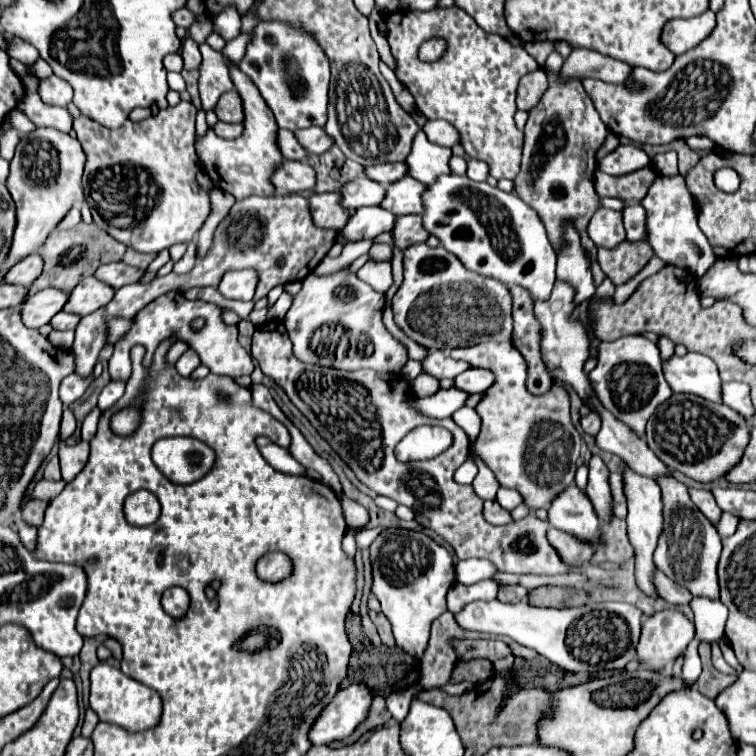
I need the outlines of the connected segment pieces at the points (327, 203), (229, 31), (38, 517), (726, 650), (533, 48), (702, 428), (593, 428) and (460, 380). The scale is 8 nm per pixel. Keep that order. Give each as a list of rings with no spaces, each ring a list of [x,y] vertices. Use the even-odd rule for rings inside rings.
[[[314,194],[310,196],[310,210],[314,216],[316,226],[320,228],[336,228],[340,230],[344,222],[350,218],[350,210],[342,206],[342,194]]]
[[[234,6],[224,8],[216,18],[214,18],[214,32],[218,32],[226,42],[230,42],[230,38],[240,34],[240,14],[236,12]]]
[[[34,498],[28,500],[22,506],[22,520],[26,520],[32,526],[40,526],[42,520],[44,520],[46,506],[48,506],[48,502],[44,502],[44,500],[34,500]]]
[[[720,638],[720,640],[718,640],[718,644],[720,644],[720,650],[722,650],[722,654],[724,654],[724,660],[726,660],[726,662],[728,662],[728,664],[730,664],[738,674],[740,674],[744,668],[742,668],[742,666],[740,666],[740,662],[736,660],[736,656],[734,656],[732,648],[728,646],[728,640],[726,640],[726,638]]]
[[[530,42],[530,44],[526,44],[524,48],[528,50],[528,54],[532,54],[532,58],[536,58],[538,66],[546,70],[546,66],[544,66],[544,60],[546,60],[546,58],[548,58],[548,54],[552,52],[552,48],[554,48],[554,42]]]
[[[672,394],[668,402],[656,408],[646,426],[646,440],[648,446],[654,450],[654,454],[668,468],[678,470],[698,482],[714,482],[718,478],[724,478],[724,474],[728,474],[728,470],[732,470],[732,466],[740,462],[744,446],[748,446],[748,438],[750,438],[750,426],[748,422],[744,422],[744,418],[740,418],[740,414],[736,414],[736,410],[724,404],[708,402],[704,398],[696,398],[694,394]]]
[[[596,412],[586,414],[586,416],[582,418],[582,428],[584,428],[584,432],[586,432],[586,434],[596,436],[596,434],[598,434],[598,430],[600,430],[600,416],[598,416]]]
[[[470,368],[454,378],[454,384],[460,390],[466,390],[468,394],[484,392],[484,390],[488,390],[488,386],[492,386],[492,382],[494,382],[494,374],[484,368]]]

